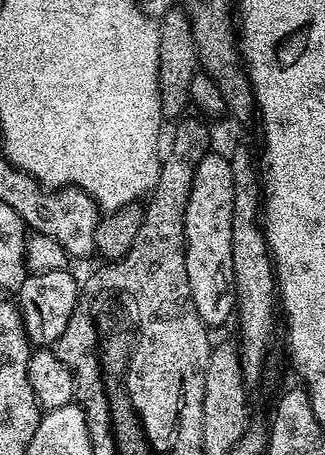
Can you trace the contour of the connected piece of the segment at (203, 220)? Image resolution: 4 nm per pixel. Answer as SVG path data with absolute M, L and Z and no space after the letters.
M208 153L200 162L198 168L194 171L192 177L192 193L188 193L188 209L184 209L184 237L186 238L186 264L188 265L188 289L192 289L192 301L196 305L196 313L204 320L207 328L222 327L226 322L233 320L236 315L238 298L236 297L236 277L232 271L232 205L233 205L233 177L232 165L225 154L214 155Z

